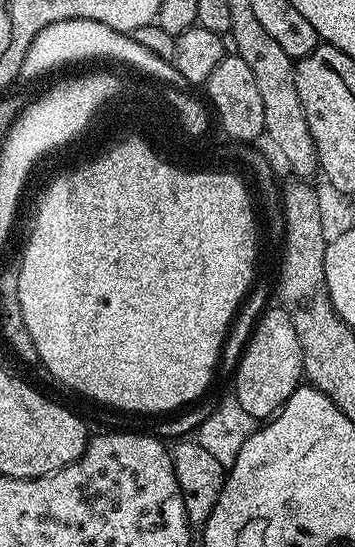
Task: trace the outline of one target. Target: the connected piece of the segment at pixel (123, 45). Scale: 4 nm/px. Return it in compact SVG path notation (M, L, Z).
M62 20L42 28L29 45L28 52L25 53L24 62L21 65L19 77L38 78L42 74L54 70L66 64L74 64L84 60L116 60L122 64L134 66L142 73L156 78L163 85L175 89L187 89L189 82L181 75L180 70L173 63L164 60L163 57L153 55L148 48L141 47L136 42L133 35L110 28L106 24L101 24L96 20Z

